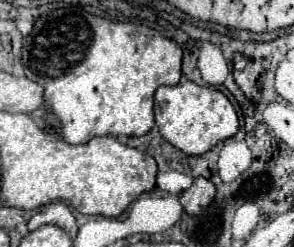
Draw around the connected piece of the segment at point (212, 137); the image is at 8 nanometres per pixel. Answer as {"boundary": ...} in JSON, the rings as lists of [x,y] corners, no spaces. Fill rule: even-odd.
{"boundary":[[[182,80],[178,86],[160,86],[154,94],[154,118],[160,134],[184,154],[204,154],[238,132],[238,114],[230,100],[212,86]]]}

